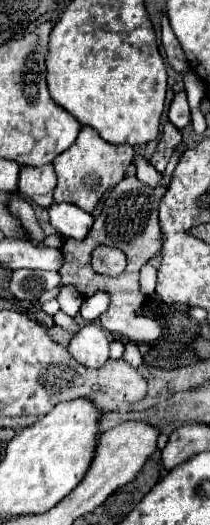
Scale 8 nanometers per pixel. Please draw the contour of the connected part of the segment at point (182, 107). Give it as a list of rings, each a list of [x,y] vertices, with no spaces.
[[[177,92],[173,102],[171,102],[171,108],[169,108],[169,120],[173,122],[173,126],[177,126],[179,130],[183,130],[189,120],[191,120],[191,110],[189,110],[189,104],[187,104],[187,94],[185,92]]]

